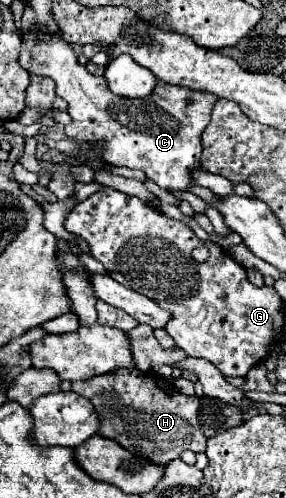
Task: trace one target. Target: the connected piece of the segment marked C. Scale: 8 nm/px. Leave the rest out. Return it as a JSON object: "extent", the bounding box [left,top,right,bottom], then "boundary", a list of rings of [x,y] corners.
{"extent":[19,37,217,191],"boundary":[[[23,37],[19,63],[31,73],[47,75],[55,81],[57,95],[69,103],[67,113],[73,119],[73,123],[65,127],[67,137],[79,143],[105,139],[105,153],[101,155],[105,163],[139,169],[147,179],[167,191],[187,191],[195,185],[193,171],[201,169],[201,133],[209,125],[209,117],[217,101],[213,95],[157,81],[153,93],[143,99],[117,97],[109,91],[103,77],[91,75],[77,63],[77,55],[71,45],[61,37],[49,37],[43,41]]]}

